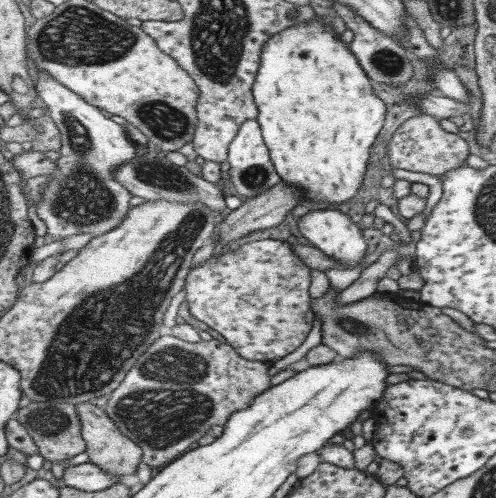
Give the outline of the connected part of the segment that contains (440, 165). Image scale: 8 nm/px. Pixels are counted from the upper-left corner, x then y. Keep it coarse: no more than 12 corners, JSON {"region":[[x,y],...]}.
{"region":[[436,117],[406,119],[388,140],[394,169],[437,177],[466,164],[466,140]]}

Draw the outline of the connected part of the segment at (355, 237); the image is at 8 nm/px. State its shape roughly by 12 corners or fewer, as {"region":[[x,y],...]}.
{"region":[[340,210],[302,216],[298,229],[340,262],[361,266],[368,245]]}

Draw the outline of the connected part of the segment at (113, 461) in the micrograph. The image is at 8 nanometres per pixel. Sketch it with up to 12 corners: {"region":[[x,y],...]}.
{"region":[[94,401],[76,405],[90,462],[134,474],[142,450]]}

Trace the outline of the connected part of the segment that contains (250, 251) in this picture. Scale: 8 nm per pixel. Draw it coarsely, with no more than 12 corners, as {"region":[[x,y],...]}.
{"region":[[251,241],[185,278],[197,320],[271,365],[314,326],[311,268]]}

